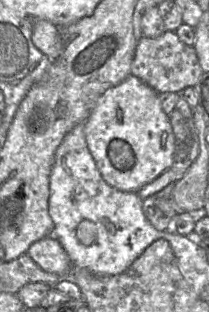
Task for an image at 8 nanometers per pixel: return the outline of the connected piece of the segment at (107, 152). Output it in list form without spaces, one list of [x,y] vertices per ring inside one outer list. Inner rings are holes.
[[[132,74],[99,97],[85,122],[85,138],[103,179],[120,191],[137,193],[173,164],[175,137],[169,115],[163,111],[158,93]]]

